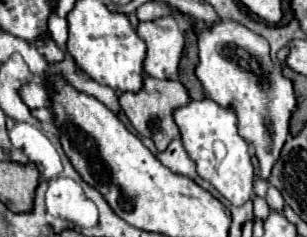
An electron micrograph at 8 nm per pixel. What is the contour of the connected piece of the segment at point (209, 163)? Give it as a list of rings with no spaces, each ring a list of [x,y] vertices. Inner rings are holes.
[[[192,100],[174,112],[174,120],[180,128],[180,136],[188,156],[196,162],[198,174],[210,182],[230,204],[244,204],[252,198],[254,166],[246,140],[238,134],[238,118],[230,108],[218,106],[214,100]]]

